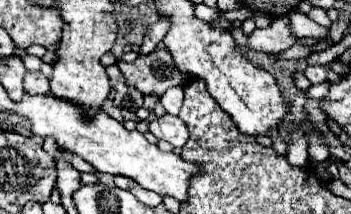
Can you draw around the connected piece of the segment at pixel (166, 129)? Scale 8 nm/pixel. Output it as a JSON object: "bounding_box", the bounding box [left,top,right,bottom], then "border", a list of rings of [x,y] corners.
{"bounding_box":[150,114,188,148],"border":[[[164,114],[164,116],[158,116],[156,120],[152,120],[150,132],[156,138],[168,140],[172,146],[178,146],[178,148],[184,146],[184,142],[188,140],[186,124],[178,116],[172,116],[172,114]]]}

